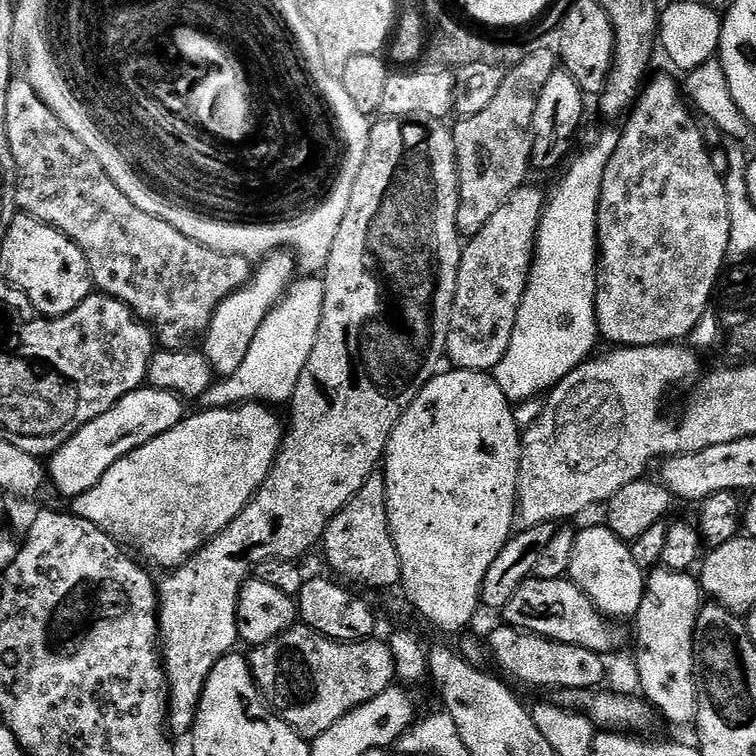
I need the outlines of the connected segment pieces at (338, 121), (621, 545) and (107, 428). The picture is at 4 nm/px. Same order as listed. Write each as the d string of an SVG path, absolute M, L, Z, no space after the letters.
M304 34L300 40L300 48L298 44L298 50L301 54L301 61L307 70L306 74L309 81L326 101L344 145L341 169L327 199L315 211L294 220L233 222L231 219L217 218L215 215L205 214L200 210L171 213L170 219L178 230L182 230L182 234L186 234L186 238L194 238L194 242L206 246L206 250L216 250L218 254L238 254L249 258L264 258L277 250L297 250L296 248L300 248L299 271L304 274L320 274L328 265L330 249L334 246L334 239L338 236L338 229L342 226L342 220L346 216L354 178L365 160L366 151L369 150L373 123L369 117L362 114L362 110L358 110L358 106L354 106L354 101L349 97L346 86L342 86L339 75L326 68L325 63L322 62L318 38Z
M607 526L581 527L577 531L568 576L590 597L598 611L609 618L635 617L638 606L642 606L646 583L645 569L638 566L626 541L618 538L618 534L614 534Z
M145 386L126 394L106 414L86 422L61 446L53 452L46 464L46 472L50 484L67 498L75 498L86 494L86 490L94 490L98 482L102 482L102 474L118 462L118 458L126 458L134 450L146 446L154 438L166 434L174 426L178 426L186 415L185 401L173 392L158 390Z

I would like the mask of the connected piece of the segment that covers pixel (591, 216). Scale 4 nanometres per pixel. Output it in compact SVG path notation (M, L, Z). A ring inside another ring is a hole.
M608 128L585 152L573 155L563 169L564 177L557 182L546 196L544 217L540 220L540 229L536 235L536 250L532 274L528 277L528 289L520 303L518 318L514 322L514 334L510 338L510 350L506 358L494 369L494 375L502 394L513 405L524 401L535 401L556 387L562 378L583 364L593 355L598 341L596 327L596 223L598 222L598 202L602 190L602 174L610 160L610 154L618 146L620 132Z

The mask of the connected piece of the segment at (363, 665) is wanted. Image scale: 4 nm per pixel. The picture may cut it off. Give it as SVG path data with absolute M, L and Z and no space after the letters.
M303 626L290 627L278 638L255 645L248 664L269 708L309 742L336 720L382 694L397 679L391 643L369 638L344 644Z

